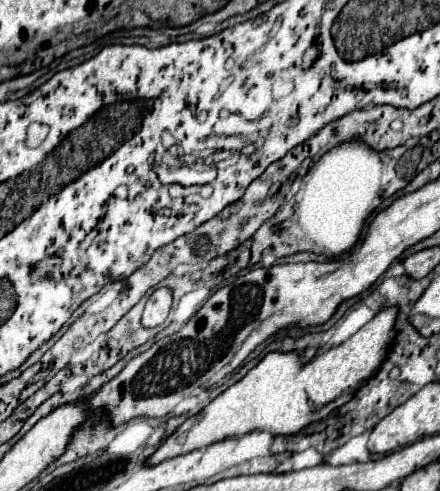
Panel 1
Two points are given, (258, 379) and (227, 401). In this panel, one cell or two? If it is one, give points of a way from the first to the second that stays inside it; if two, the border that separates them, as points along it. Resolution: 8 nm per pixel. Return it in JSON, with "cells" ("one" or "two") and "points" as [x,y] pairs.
{"cells":"one","points":[[250,400]]}

